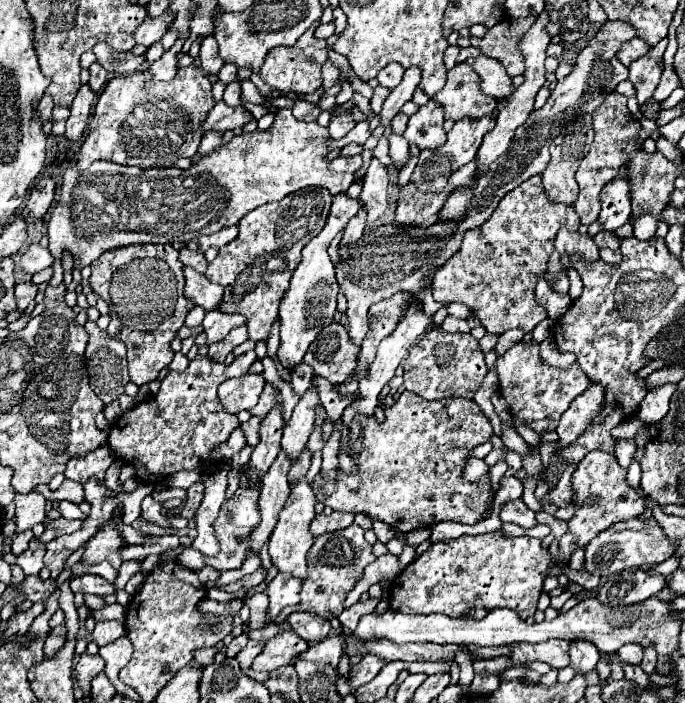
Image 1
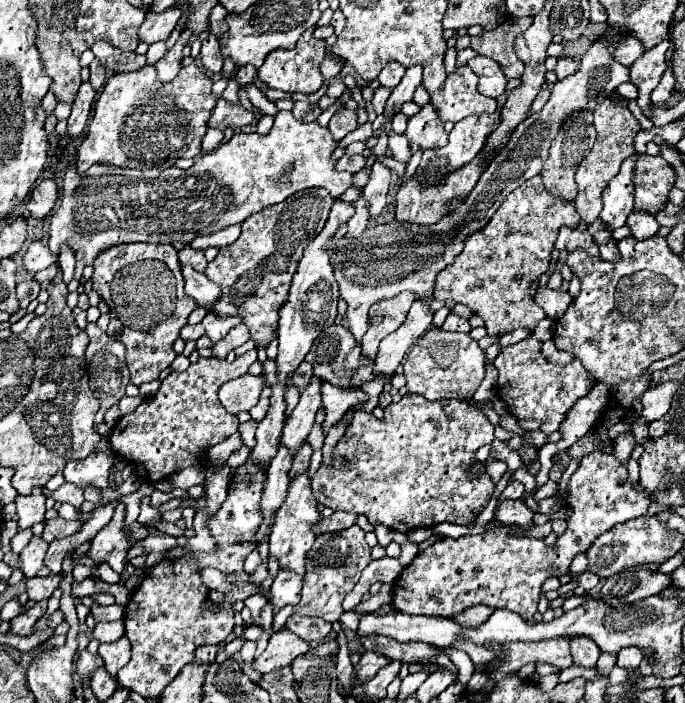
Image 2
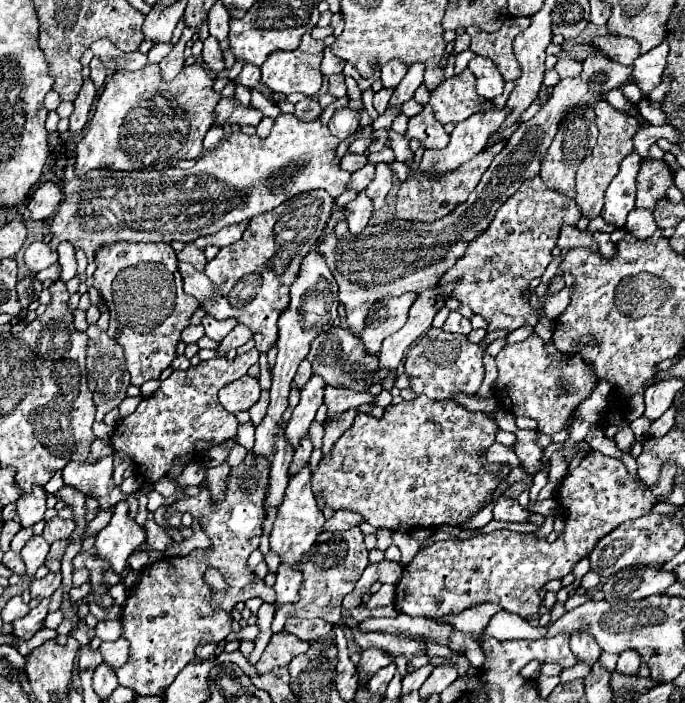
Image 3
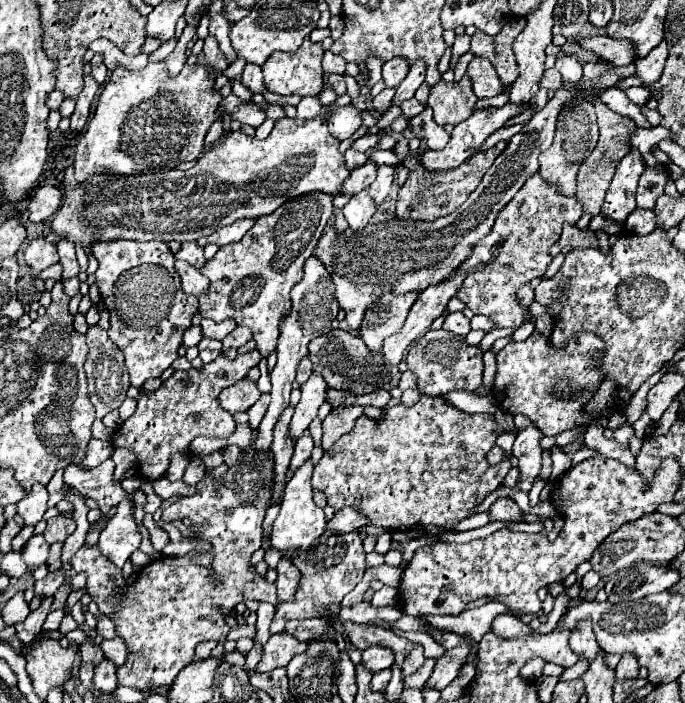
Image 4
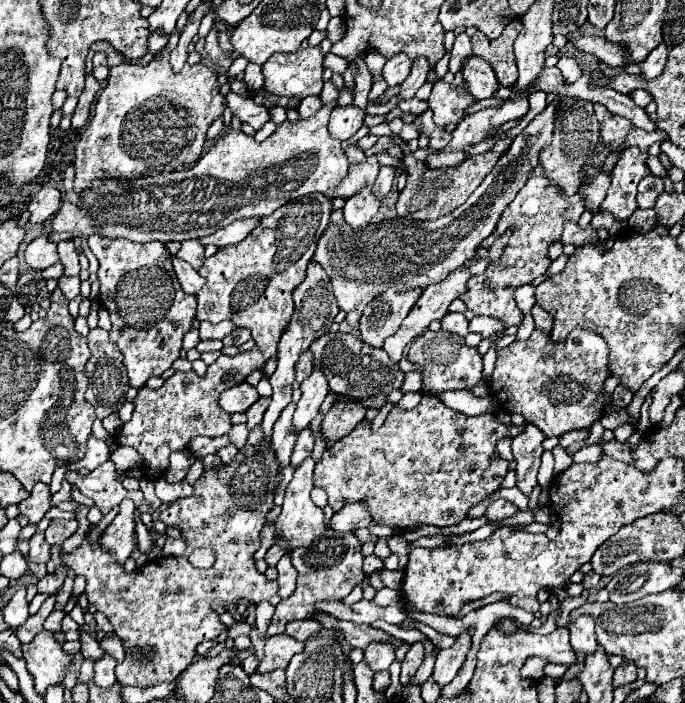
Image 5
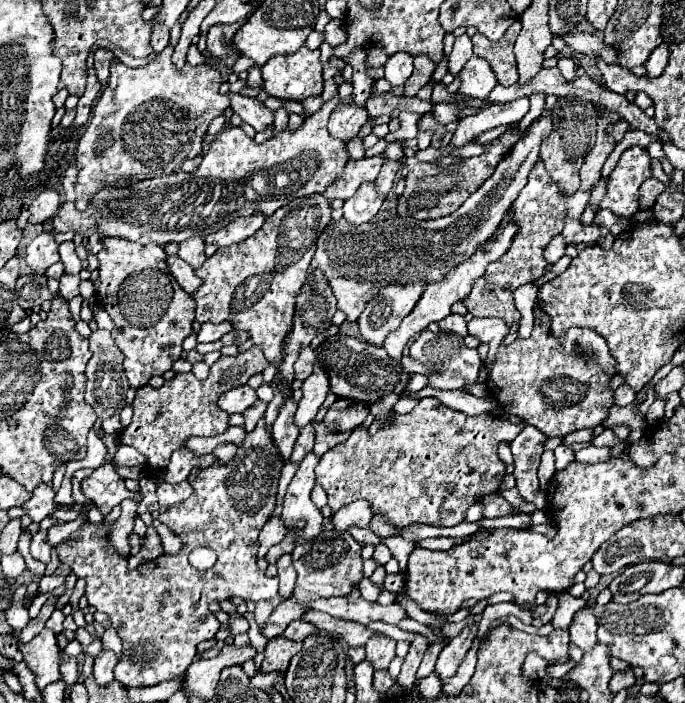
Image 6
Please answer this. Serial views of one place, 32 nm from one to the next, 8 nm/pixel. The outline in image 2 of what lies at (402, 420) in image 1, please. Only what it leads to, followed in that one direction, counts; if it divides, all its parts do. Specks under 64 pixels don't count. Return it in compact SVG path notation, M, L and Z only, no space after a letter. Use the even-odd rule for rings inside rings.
M410 394L390 404L382 420L356 410L350 428L332 452L334 464L322 464L314 474L312 492L332 510L364 514L372 526L384 524L404 534L442 522L470 524L488 504L495 484L486 472L472 476L468 468L474 466L474 452L492 440L494 426L482 410L462 400L430 402ZM342 460L348 462L348 470L342 468Z

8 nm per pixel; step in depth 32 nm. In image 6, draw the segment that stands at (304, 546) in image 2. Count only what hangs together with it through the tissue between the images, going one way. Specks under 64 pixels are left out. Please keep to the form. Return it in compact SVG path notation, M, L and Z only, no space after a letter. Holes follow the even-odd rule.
M310 452L298 466L292 482L288 484L288 492L284 496L284 510L282 510L282 518L286 528L292 528L298 534L298 542L304 544L310 538L318 536L322 532L322 514L320 510L314 506L314 502L310 500L310 492L314 488L314 468L320 462L320 456L316 456L314 452ZM298 520L306 520L306 528L300 530L296 528Z

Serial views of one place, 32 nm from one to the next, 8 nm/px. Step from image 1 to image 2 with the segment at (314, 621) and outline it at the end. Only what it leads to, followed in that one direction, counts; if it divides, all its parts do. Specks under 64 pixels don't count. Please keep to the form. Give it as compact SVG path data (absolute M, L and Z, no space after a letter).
M290 616L286 620L286 630L294 632L296 636L300 636L302 640L306 640L310 644L318 644L318 642L322 642L328 636L328 632L332 630L332 624L324 622L322 618Z

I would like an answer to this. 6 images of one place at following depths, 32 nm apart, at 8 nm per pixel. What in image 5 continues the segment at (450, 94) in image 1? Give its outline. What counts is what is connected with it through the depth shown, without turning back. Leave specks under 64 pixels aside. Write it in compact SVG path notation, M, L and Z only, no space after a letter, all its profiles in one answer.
M438 80L430 94L430 108L434 112L434 122L438 126L446 124L458 124L466 116L466 108L472 106L474 98L464 92L464 86L452 90L450 84L444 80Z

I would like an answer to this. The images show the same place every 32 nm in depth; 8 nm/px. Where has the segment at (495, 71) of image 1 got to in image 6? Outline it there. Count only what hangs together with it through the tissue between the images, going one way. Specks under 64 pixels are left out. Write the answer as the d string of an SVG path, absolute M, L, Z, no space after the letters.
M472 56L458 76L460 76L458 92L462 96L486 98L492 92L492 88L496 86L492 68L486 64L484 58L478 58L478 56Z

